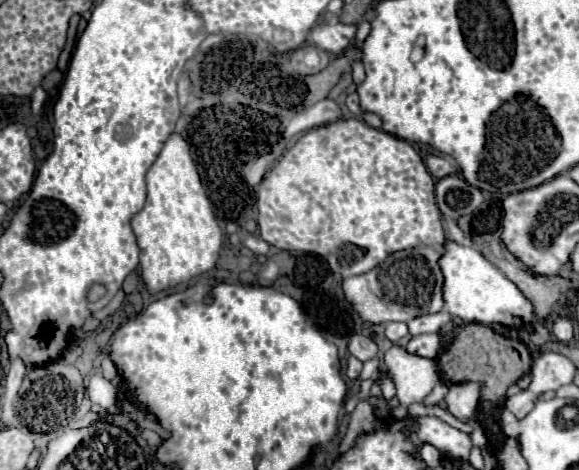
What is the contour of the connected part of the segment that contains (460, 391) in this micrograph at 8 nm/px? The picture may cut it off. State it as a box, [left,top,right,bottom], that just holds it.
[445,384,479,422]

